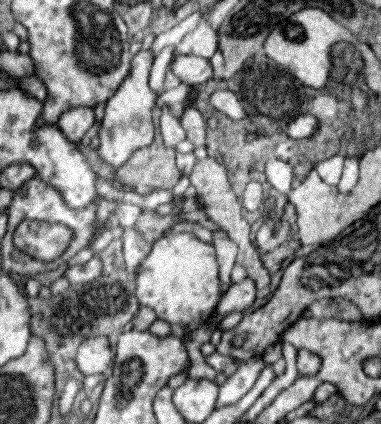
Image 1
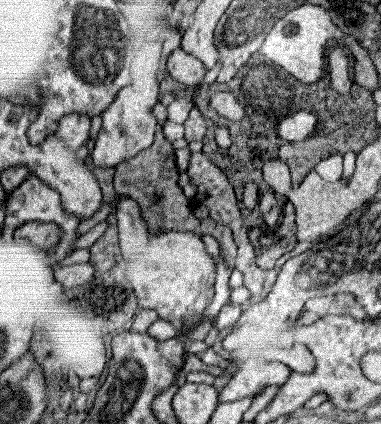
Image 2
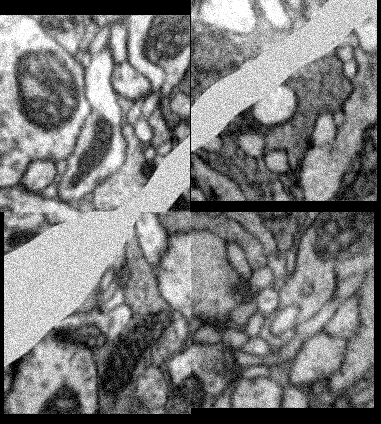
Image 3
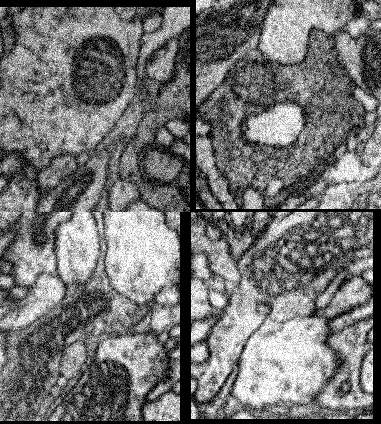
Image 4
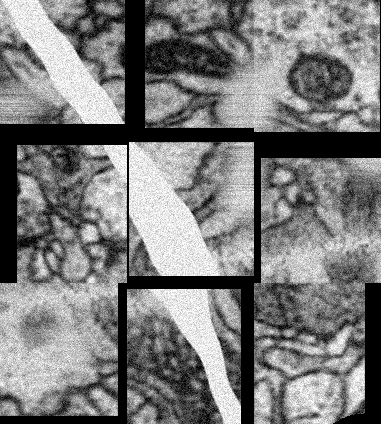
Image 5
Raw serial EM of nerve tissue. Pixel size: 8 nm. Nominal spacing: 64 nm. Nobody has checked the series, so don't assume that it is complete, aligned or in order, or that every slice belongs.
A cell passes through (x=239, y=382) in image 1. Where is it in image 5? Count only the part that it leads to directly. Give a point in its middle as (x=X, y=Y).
(x=35, y=355)

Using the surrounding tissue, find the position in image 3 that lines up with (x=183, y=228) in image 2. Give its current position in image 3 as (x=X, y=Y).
(x=198, y=230)

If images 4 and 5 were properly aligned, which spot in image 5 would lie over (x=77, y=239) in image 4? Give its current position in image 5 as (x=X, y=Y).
(x=165, y=96)

